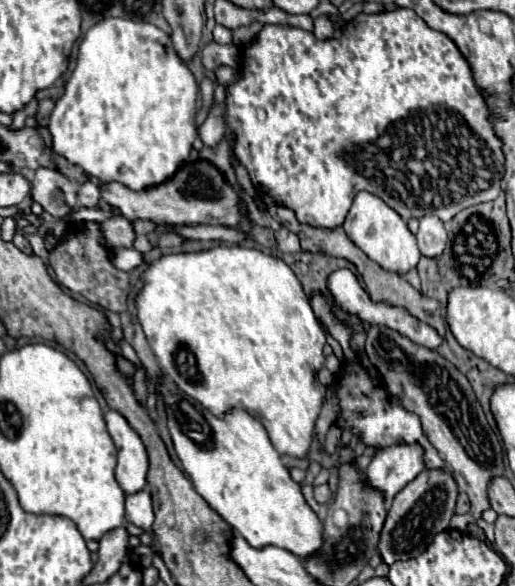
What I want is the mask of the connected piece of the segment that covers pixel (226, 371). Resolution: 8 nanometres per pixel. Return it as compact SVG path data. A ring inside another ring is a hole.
M232 245L232 247L212 247L212 249L196 251L196 253L162 255L160 259L152 261L146 267L146 271L140 275L140 279L142 279L142 289L136 297L138 321L140 321L140 325L148 337L148 343L150 343L150 347L162 367L162 373L166 377L170 377L186 395L194 397L198 403L202 403L202 407L206 407L210 413L214 413L218 417L222 417L230 407L238 407L238 409L248 411L252 417L256 417L266 427L270 441L280 455L304 457L310 447L310 441L314 437L314 421L316 421L320 407L324 403L324 397L326 397L326 387L322 387L316 381L316 373L324 365L322 349L326 345L326 335L324 335L322 327L318 325L318 321L312 313L312 307L308 303L308 297L306 297L300 281L296 279L294 271L282 259L274 259L270 255L264 255L258 249Z

